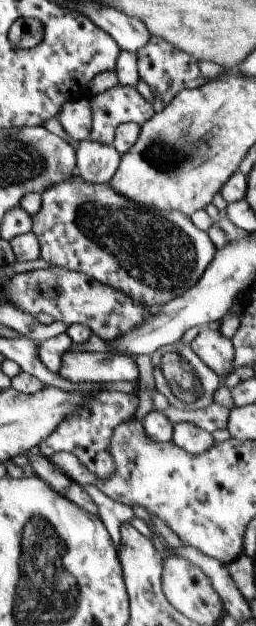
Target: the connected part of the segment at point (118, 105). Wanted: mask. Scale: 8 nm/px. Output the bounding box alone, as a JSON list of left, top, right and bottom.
[88,83,155,144]

